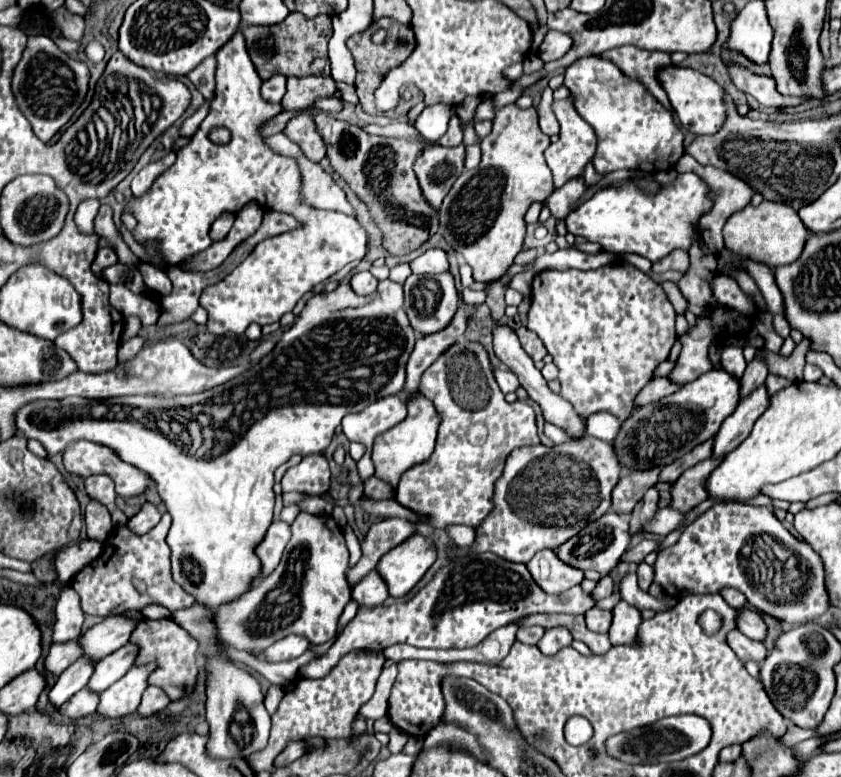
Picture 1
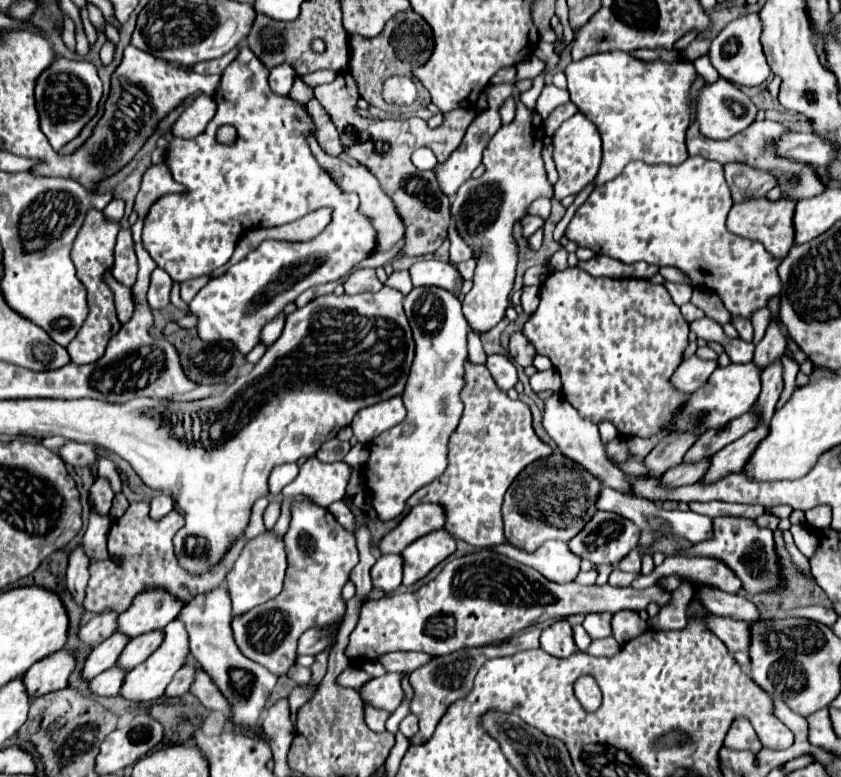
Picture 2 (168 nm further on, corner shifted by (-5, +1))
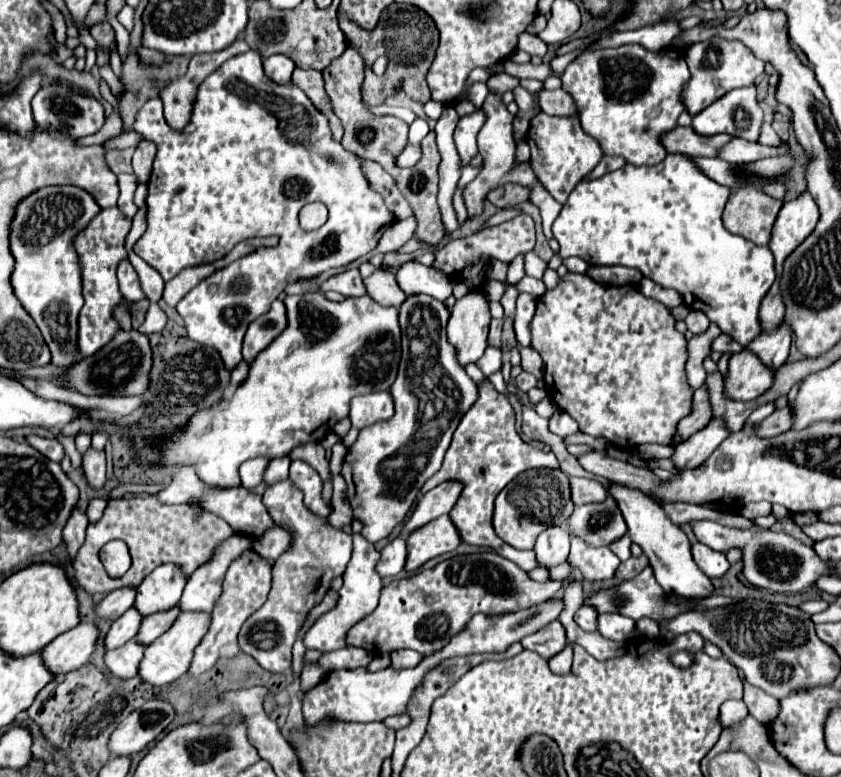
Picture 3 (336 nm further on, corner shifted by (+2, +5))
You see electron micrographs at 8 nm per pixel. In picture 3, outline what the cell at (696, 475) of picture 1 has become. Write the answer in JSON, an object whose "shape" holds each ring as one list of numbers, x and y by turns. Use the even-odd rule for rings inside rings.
{"shape":[[790,406,782,408,782,410,774,410,760,426,758,426,758,434,762,438,770,438,770,436,778,436,786,430,792,428,792,414,790,414]]}

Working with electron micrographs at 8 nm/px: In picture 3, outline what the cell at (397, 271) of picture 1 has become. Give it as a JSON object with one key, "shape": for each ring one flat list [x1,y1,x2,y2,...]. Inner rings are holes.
{"shape":[[376,270,372,276,364,280,368,296,372,296,382,306,396,306,400,308,406,300,404,292,396,284,396,276,388,270]]}

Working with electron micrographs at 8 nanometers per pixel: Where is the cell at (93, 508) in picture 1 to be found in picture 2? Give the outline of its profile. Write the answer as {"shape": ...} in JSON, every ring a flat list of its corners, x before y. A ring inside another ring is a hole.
{"shape":[[97,478,95,484,89,490,89,498,91,498,91,508,101,514,101,516,109,516,111,510,111,500,113,500,113,490,109,486,109,482,105,478]]}

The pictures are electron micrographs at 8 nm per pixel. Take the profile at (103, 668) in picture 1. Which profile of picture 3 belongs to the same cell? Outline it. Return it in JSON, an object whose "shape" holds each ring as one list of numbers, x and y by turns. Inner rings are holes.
{"shape":[[174,606,174,608,170,608,170,610,162,610,162,612,158,612,158,614,150,614,150,616,146,616,144,620,142,620,142,626,140,626,140,632,138,632,138,636,136,636,136,640,140,642,140,644,152,644,158,636,162,636,172,624,174,624,174,620,178,618,178,614,180,614,182,610,178,608,178,606]]}

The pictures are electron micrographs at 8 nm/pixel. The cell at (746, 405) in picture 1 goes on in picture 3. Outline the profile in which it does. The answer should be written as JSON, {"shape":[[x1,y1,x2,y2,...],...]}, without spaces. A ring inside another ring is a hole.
{"shape":[[782,322,774,330,762,332,748,348,754,354,758,354,766,366,778,370,788,358,790,342,792,342,792,330,790,326,786,326,786,322]]}

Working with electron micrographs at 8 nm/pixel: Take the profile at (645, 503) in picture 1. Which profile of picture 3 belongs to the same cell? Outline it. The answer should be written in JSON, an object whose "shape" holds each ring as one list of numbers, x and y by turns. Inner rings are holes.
{"shape":[[712,418,706,428,702,428,694,436,690,436,686,442,682,442,680,446,676,446,676,454,674,454,672,462,680,470,698,468,720,446,720,442,728,434,730,432,726,428,724,418]]}

